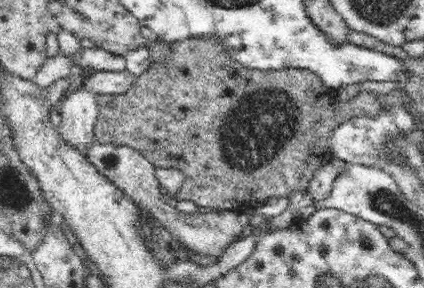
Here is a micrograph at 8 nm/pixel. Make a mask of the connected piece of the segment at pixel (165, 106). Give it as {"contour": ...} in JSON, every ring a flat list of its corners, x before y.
{"contour":[[185,39,183,43,171,43,169,49,173,51,173,59,167,61,167,65,155,63,149,67,147,73,139,75,137,83,133,85,131,91,123,93,123,95,97,95,97,105,99,105,99,115,97,115,97,123,95,123,95,141,97,143,113,143,113,145,127,145,135,151,141,151,143,157,147,157,155,169,179,169,185,175,185,183,181,185,181,189,175,193,177,201,189,199,193,201,201,211,237,211,237,213,249,213,255,211,257,207,261,207,263,203,267,203,269,199,279,199,279,197,289,197,295,191,307,189,309,181,313,179,315,171,331,161,331,149,329,149,329,137,333,133,333,129,337,129,343,121,349,121,357,115,371,115,375,117,377,113,381,113,381,97,377,97,377,93,367,93,367,91,359,91,359,95,355,97,355,101,351,101,351,111,331,111,333,103,337,103,337,93,333,93,329,87,325,87,319,79,317,73,309,71,309,69,279,69,279,71,259,71,259,69,249,69,243,63,235,61,231,55,227,55,227,51,215,43,215,39]]}

